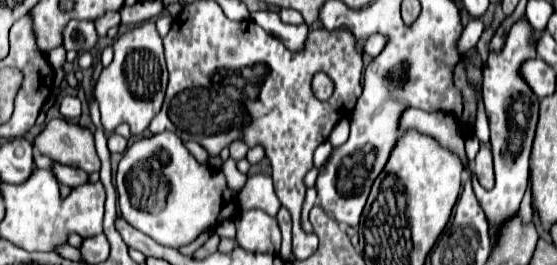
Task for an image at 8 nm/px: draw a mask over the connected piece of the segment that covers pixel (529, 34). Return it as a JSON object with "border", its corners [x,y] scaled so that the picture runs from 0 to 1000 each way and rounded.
{"border":[[[928,75],[914,113],[903,181],[896,196],[882,196],[867,257],[867,385],[871,385],[871,423],[878,438],[878,483],[882,483],[889,709],[878,721],[862,709],[853,657],[846,657],[846,694],[874,815],[885,936],[892,936],[896,921],[899,860],[921,815],[928,815],[950,679],[950,581],[953,581],[953,536],[957,536],[957,498],[968,430],[968,370],[957,355],[950,317],[935,287],[935,249],[950,219],[964,219],[964,143],[946,75]]]}

